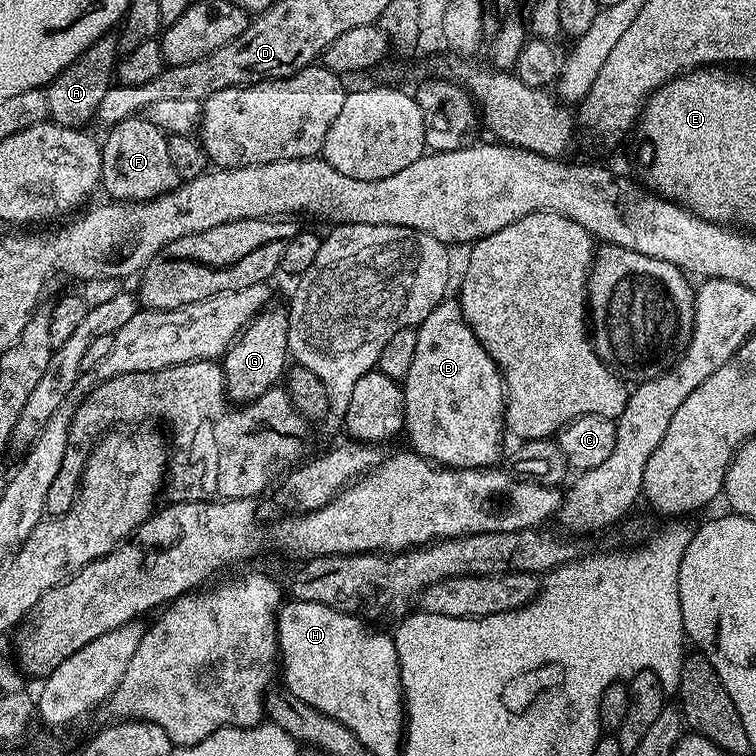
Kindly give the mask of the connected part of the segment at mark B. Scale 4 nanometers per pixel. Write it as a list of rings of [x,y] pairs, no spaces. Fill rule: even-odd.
[[[455,299],[440,301],[416,328],[418,343],[410,374],[402,382],[404,389],[404,432],[411,451],[445,468],[491,468],[499,465],[500,451],[504,448],[504,379],[500,367],[474,338],[474,330],[466,322]]]

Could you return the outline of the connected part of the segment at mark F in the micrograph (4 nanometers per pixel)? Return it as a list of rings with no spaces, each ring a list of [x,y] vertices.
[[[143,115],[131,116],[111,125],[107,129],[108,137],[102,140],[102,174],[100,182],[103,191],[108,191],[113,201],[135,202],[137,200],[153,200],[167,192],[173,192],[181,183],[180,175],[174,170],[174,162],[170,162],[168,136],[154,122]]]

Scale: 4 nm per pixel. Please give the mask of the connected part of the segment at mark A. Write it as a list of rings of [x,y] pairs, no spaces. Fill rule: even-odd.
[[[115,35],[99,36],[62,74],[58,74],[47,85],[48,111],[51,123],[67,128],[83,129],[84,124],[93,123],[96,112],[106,98],[106,90],[113,87],[114,69],[118,63],[118,40]]]

